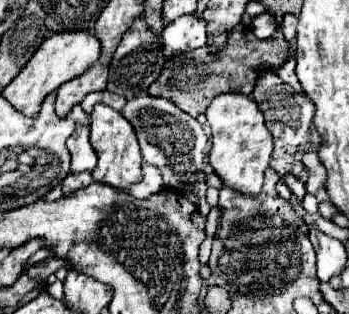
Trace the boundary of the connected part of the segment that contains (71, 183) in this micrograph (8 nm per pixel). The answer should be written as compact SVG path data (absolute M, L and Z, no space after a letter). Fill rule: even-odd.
M82 172L82 174L68 174L62 182L62 194L68 196L80 188L86 188L88 184L92 184L92 174L90 172Z

